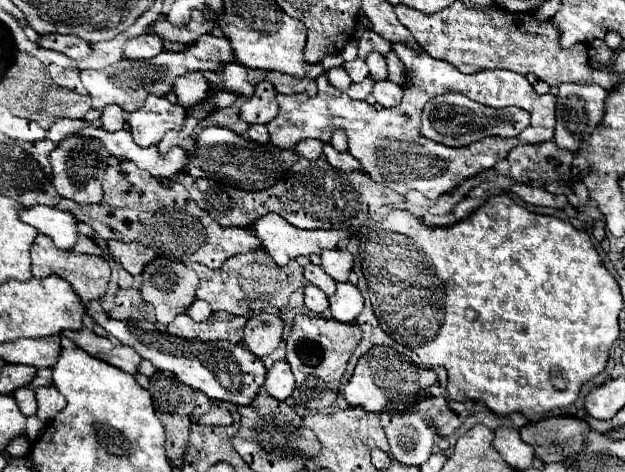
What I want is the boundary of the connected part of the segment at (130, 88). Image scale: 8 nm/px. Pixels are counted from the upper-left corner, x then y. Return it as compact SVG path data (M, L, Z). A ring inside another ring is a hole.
M202 35L198 41L186 51L162 51L152 59L138 59L138 61L128 61L122 59L114 65L110 65L104 71L82 71L82 83L86 91L92 97L92 107L104 109L108 105L120 105L124 111L132 113L138 107L144 105L144 99L152 93L158 97L164 97L166 93L172 91L174 79L180 75L186 75L188 71L214 71L218 65L226 65L234 61L234 49L226 37L216 37L216 35Z

